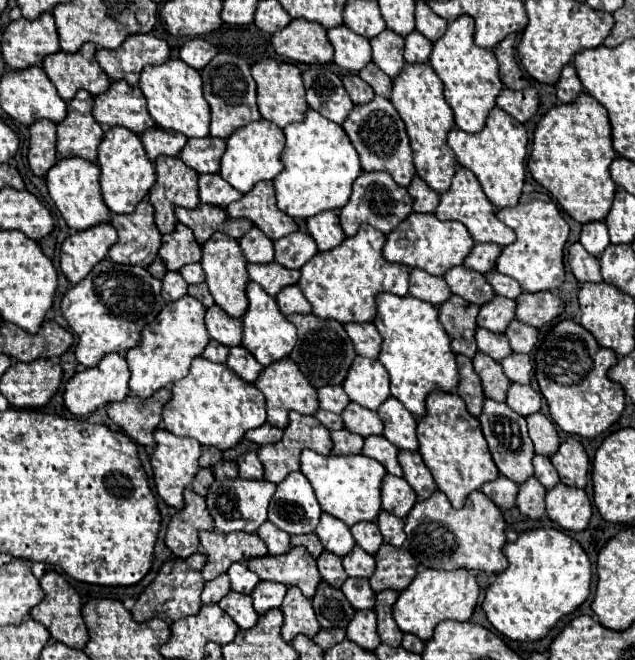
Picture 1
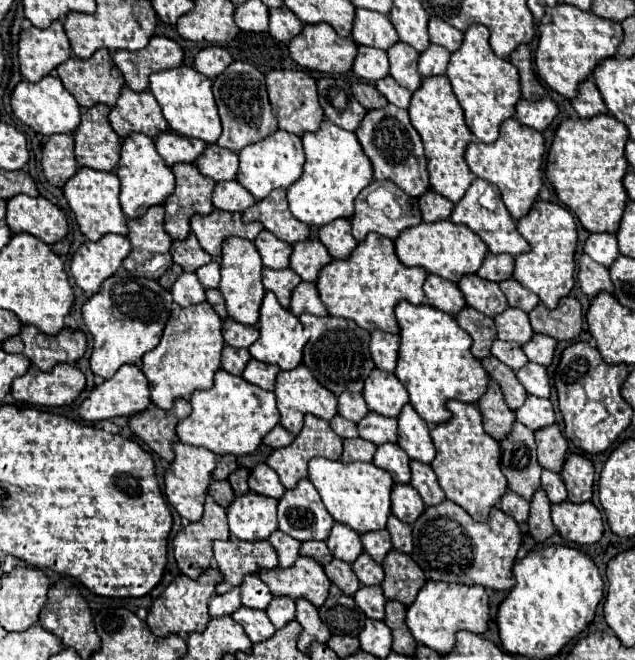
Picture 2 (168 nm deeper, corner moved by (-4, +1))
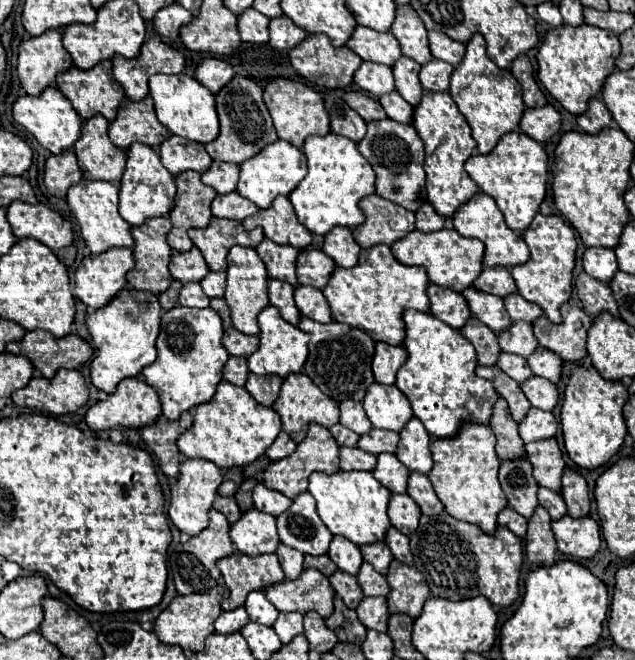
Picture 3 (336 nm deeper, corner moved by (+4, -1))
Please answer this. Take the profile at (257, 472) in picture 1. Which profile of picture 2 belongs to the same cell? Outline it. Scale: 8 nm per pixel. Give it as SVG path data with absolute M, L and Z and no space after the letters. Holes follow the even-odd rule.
M256 464L250 470L250 478L248 478L248 486L252 492L260 492L264 496L272 496L276 500L282 498L282 494L286 492L286 488L280 484L276 472L266 466L266 464Z

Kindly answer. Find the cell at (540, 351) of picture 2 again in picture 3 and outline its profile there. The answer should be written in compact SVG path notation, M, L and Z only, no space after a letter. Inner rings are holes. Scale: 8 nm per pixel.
M538 348L530 358L528 358L528 366L532 368L532 372L536 376L542 376L554 384L560 382L562 376L562 358L546 348Z

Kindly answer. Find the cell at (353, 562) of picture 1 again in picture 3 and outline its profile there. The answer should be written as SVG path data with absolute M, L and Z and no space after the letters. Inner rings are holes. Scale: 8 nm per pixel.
M366 562L362 564L360 572L358 572L358 582L362 586L364 596L388 596L390 594L390 586L386 582L386 578L382 574L378 574L372 566L368 566Z

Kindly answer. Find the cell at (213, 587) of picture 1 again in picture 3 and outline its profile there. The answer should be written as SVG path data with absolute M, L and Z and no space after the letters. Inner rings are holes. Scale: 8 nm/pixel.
M236 608L232 612L222 612L218 616L218 620L214 622L218 634L234 634L234 632L240 632L244 628L244 624L248 624L248 614L246 614L244 608Z

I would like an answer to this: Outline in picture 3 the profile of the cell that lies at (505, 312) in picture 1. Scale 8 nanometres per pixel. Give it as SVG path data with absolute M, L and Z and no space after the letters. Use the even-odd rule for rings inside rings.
M514 322L508 330L500 332L498 342L502 352L518 354L522 358L528 358L538 348L538 342L532 334L532 324L528 322Z

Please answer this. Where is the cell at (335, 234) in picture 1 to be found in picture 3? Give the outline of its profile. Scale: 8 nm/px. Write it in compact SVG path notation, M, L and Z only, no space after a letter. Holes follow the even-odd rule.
M336 228L332 232L326 234L324 238L324 246L322 250L334 258L334 262L342 268L352 268L358 262L358 254L360 254L360 246L352 236L350 228Z

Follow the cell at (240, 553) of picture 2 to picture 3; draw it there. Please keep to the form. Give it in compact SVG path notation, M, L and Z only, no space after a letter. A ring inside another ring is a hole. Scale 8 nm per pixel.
M234 552L232 556L222 558L218 568L230 590L230 598L222 602L222 610L236 610L236 606L244 606L244 598L252 590L266 590L286 578L276 554L244 556Z

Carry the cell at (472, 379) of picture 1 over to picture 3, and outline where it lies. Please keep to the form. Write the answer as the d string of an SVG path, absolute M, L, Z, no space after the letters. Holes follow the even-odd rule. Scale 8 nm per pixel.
M498 398L498 402L494 404L490 428L498 438L496 454L500 460L516 460L526 456L524 442L518 434L518 422L514 422L512 416L508 414L508 404L504 402L504 398Z

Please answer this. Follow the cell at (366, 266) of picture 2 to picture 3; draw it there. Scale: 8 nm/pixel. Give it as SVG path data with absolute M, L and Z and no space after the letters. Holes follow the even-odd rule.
M378 244L360 252L360 260L354 268L336 268L328 286L322 290L336 322L350 324L364 330L376 342L402 346L404 320L402 314L408 308L430 312L430 300L426 296L428 276L424 268L400 264L390 246Z

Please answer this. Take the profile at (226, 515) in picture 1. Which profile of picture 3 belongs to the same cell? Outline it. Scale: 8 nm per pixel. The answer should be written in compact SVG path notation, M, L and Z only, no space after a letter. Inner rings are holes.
M248 510L230 528L230 538L238 552L248 556L274 554L280 538L276 532L276 518L260 510Z

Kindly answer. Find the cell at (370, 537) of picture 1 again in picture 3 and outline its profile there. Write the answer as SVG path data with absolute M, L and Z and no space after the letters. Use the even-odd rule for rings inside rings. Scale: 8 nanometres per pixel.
M378 542L378 544L368 544L368 546L362 546L362 556L368 564L374 566L374 570L378 570L380 574L388 574L388 566L390 562L394 560L392 558L392 552L388 550L388 546L384 542Z

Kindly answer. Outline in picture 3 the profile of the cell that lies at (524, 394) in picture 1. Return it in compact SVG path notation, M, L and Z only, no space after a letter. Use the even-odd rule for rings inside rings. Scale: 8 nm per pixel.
M530 408L524 422L520 422L520 438L528 442L554 438L558 432L558 422L552 412L544 412L538 408Z

